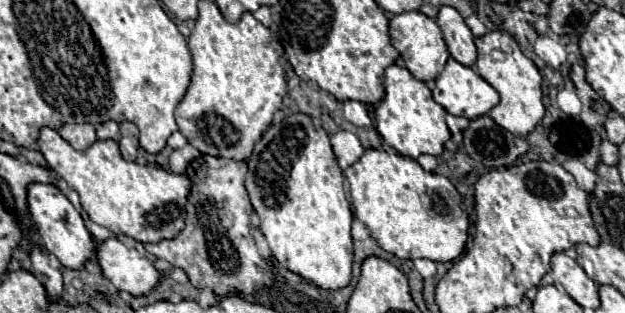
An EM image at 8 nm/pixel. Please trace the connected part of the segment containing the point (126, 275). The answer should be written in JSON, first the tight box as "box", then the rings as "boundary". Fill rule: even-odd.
{"box":[97,237,159,297],"boundary":[[[117,237],[97,245],[101,273],[119,289],[135,297],[147,295],[159,281],[159,271],[137,249],[125,247]]]}

